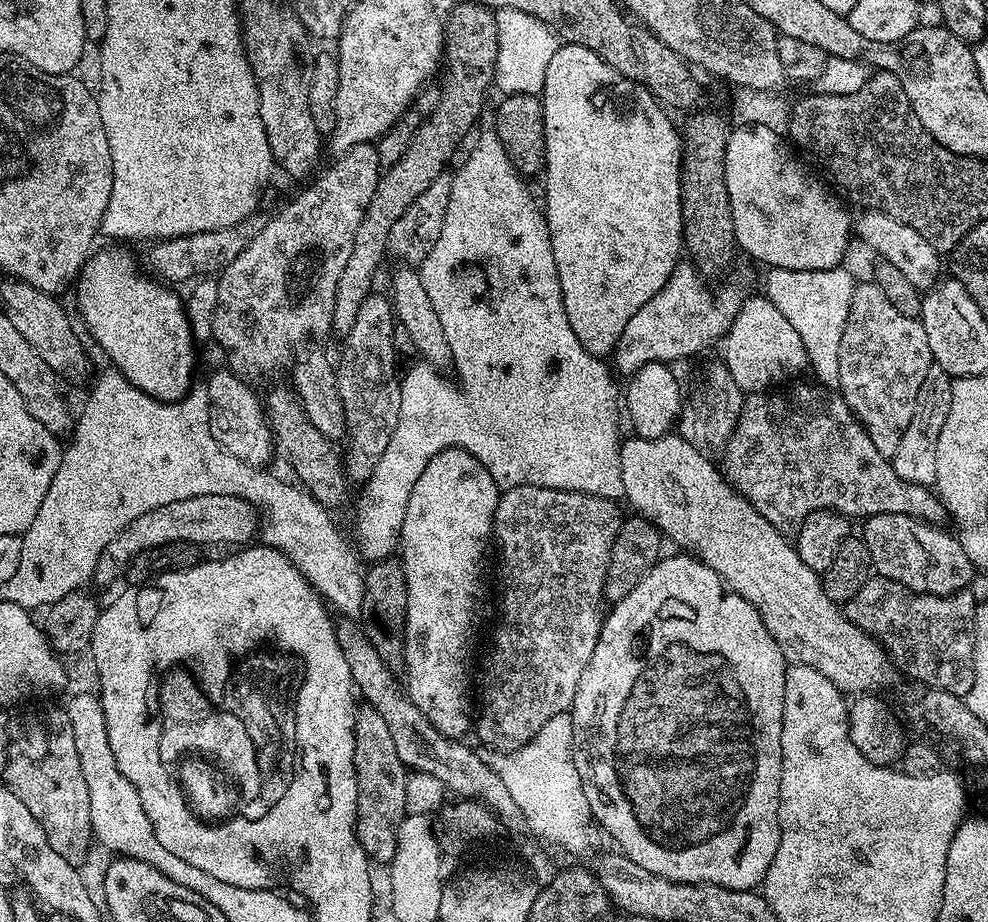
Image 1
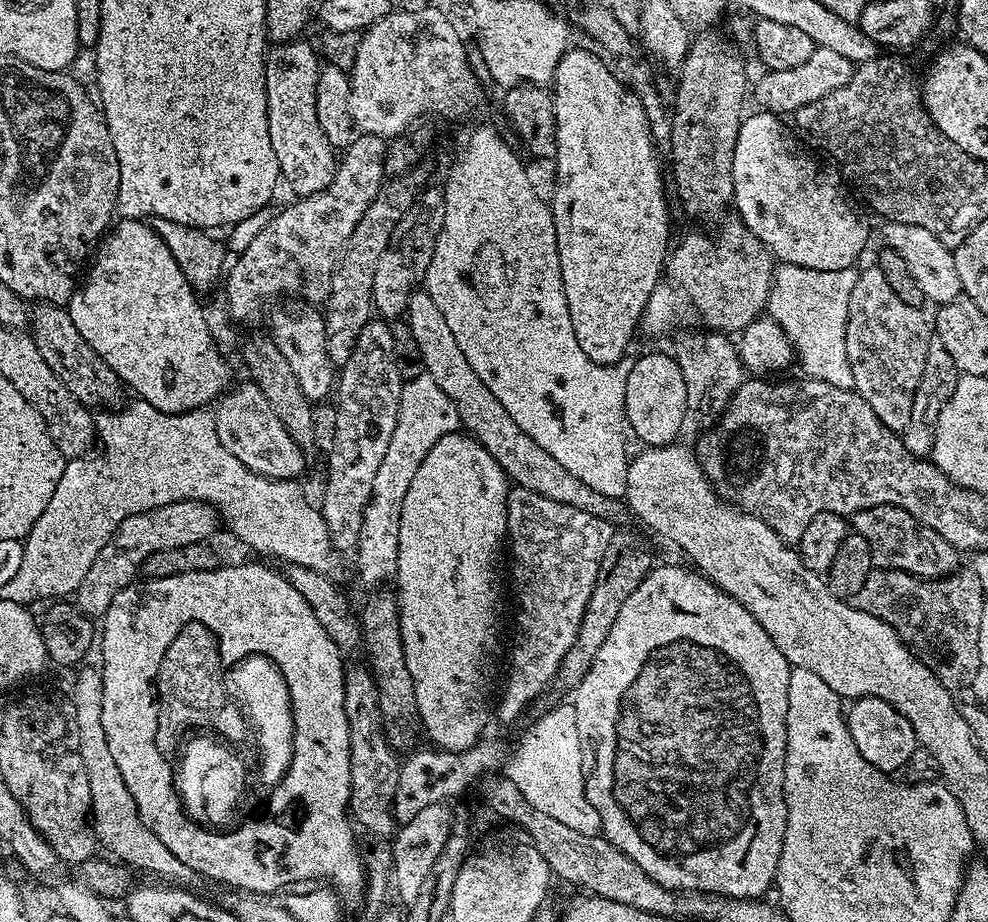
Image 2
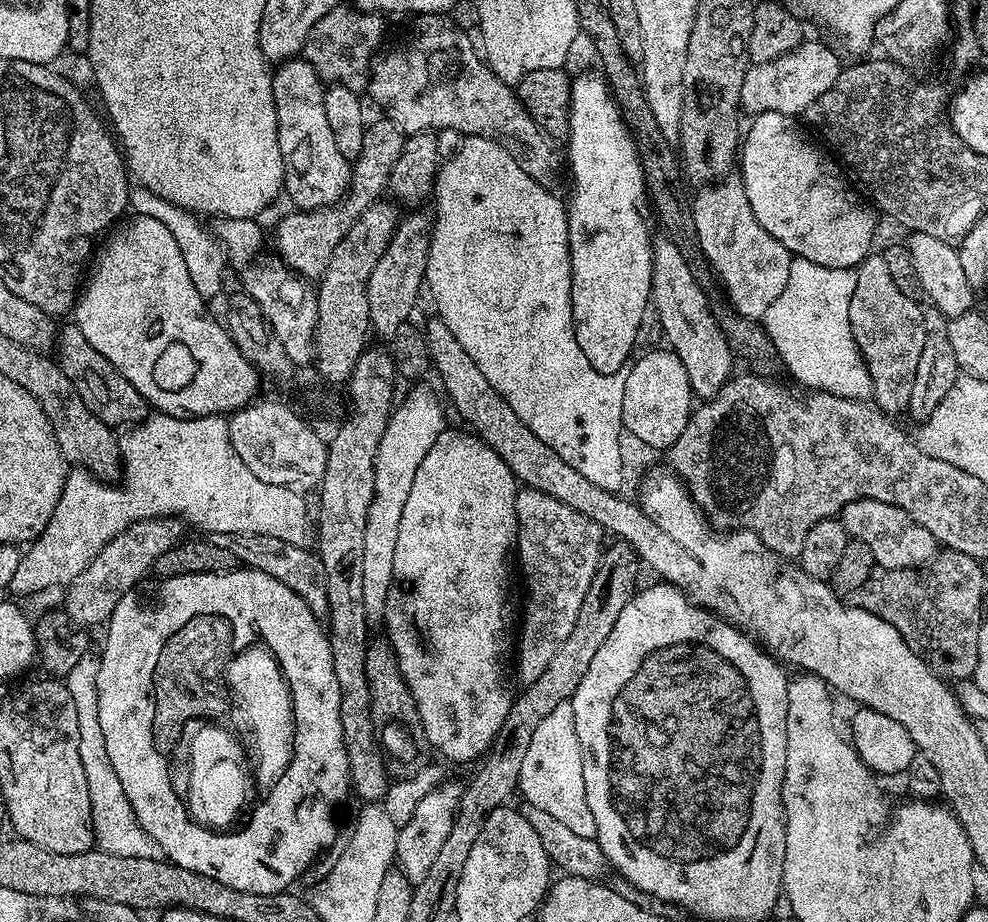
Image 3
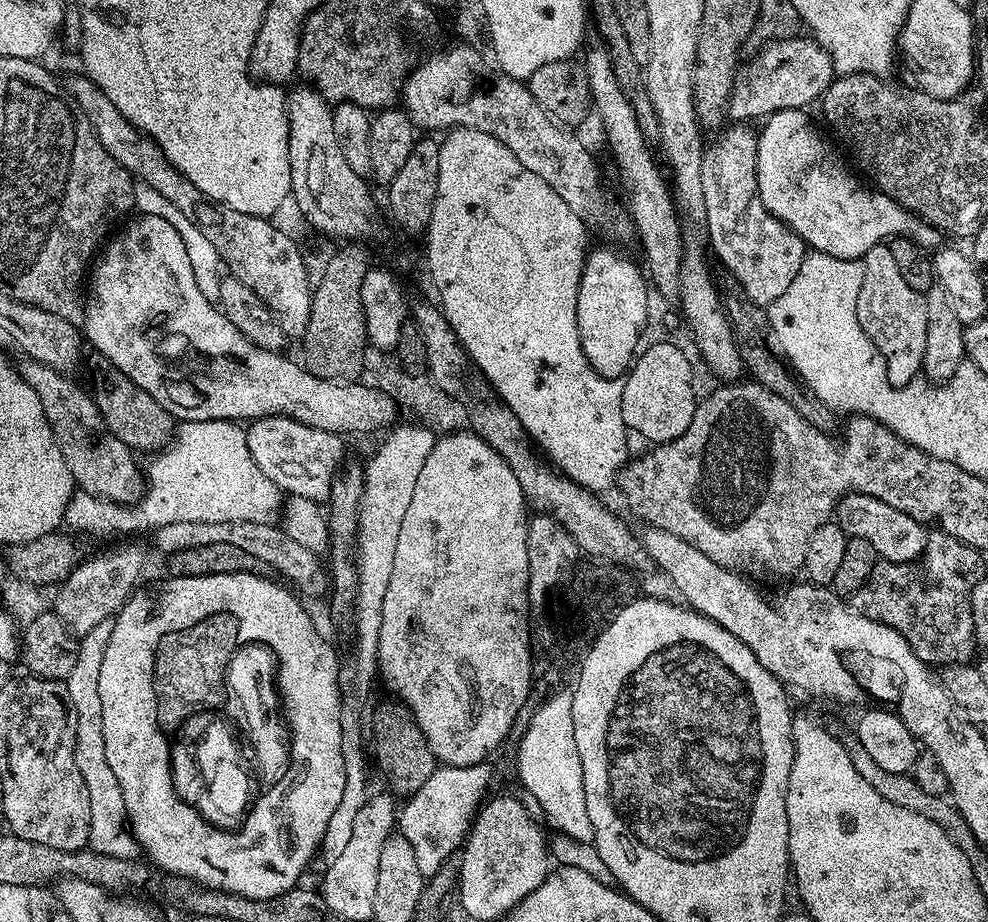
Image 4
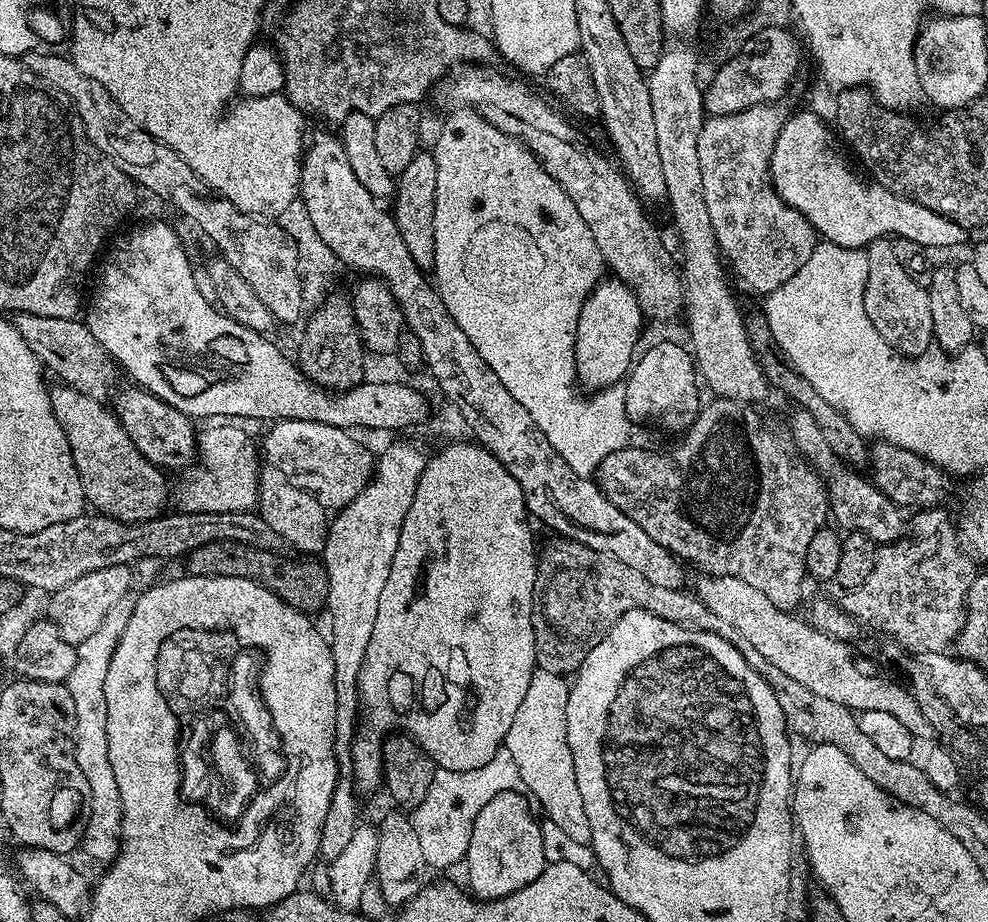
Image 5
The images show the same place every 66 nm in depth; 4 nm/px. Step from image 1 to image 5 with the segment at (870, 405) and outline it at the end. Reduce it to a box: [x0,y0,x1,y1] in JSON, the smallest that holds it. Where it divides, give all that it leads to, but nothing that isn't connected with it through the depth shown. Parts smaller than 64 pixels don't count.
[864,238,934,358]

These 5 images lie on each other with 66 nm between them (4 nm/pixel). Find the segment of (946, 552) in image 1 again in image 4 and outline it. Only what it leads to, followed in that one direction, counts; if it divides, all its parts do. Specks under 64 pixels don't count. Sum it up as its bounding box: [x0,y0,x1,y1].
[834,492,928,562]

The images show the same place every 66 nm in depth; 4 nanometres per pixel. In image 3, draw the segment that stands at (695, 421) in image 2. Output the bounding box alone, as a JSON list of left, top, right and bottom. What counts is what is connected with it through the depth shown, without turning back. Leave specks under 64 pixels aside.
[650,234,734,402]

